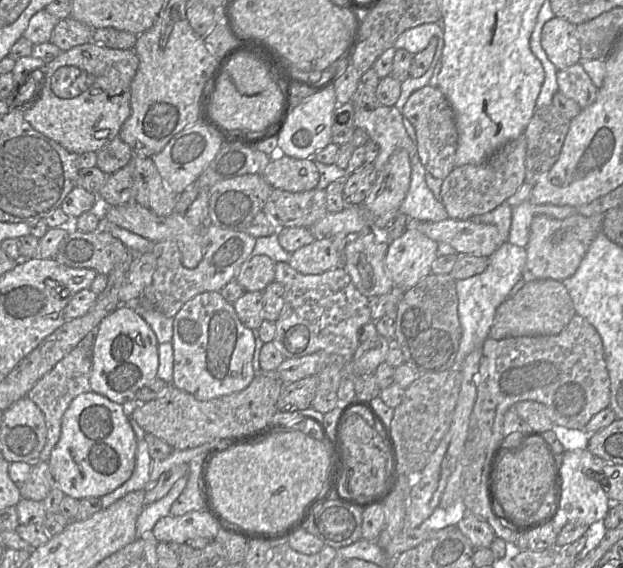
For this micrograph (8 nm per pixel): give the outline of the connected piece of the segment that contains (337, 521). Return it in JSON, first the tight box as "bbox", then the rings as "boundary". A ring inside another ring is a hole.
{"bbox":[300,499,362,549],"boundary":[[[326,499],[308,511],[300,526],[324,544],[338,549],[362,538],[362,512],[350,502]]]}

